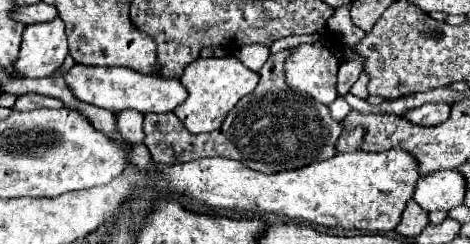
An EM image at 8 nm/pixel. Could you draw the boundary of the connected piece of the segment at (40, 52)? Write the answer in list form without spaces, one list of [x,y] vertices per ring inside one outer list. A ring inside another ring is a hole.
[[[54,18],[50,22],[28,24],[22,32],[22,46],[16,68],[24,78],[46,78],[56,74],[68,54],[64,22]]]

